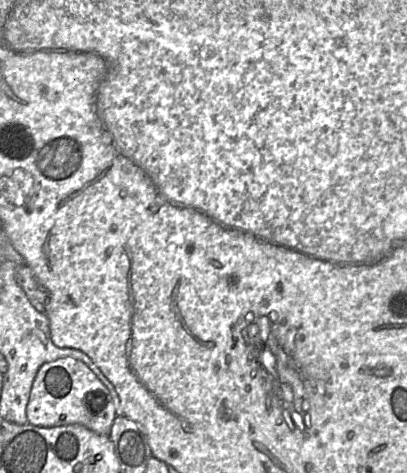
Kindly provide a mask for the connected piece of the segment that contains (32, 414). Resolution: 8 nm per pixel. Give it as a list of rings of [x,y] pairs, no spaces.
[[[63,357],[43,364],[35,377],[26,409],[28,423],[39,427],[82,425],[109,436],[116,411],[107,387],[81,360]]]

